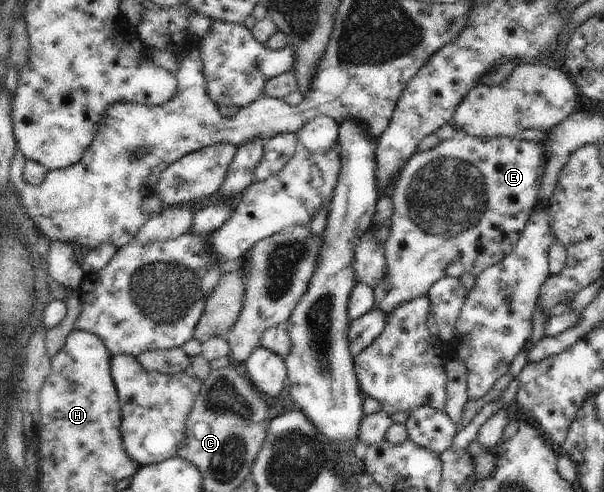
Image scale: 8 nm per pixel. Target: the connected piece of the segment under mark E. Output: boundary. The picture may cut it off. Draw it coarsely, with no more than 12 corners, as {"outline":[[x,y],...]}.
{"outline":[[462,134],[397,177],[388,316],[510,255],[543,141]]}

